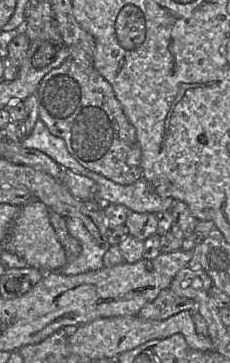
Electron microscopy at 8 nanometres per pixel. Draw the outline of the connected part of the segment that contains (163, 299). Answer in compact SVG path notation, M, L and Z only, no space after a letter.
M167 288L162 290L152 302L144 306L137 316L143 320L161 321L182 311L197 312L195 301L179 296Z

